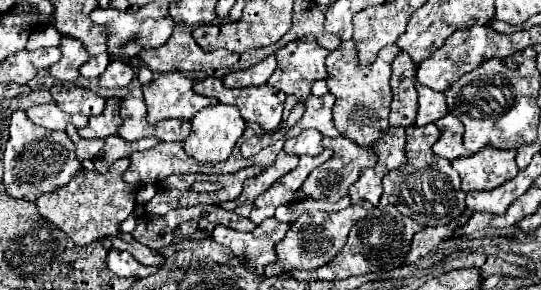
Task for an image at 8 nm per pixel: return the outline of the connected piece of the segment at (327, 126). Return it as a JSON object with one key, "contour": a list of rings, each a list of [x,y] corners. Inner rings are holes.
{"contour":[[[326,94],[322,98],[308,96],[308,100],[304,104],[306,104],[306,112],[308,112],[308,128],[316,128],[318,132],[322,132],[324,136],[330,136],[330,138],[340,136],[338,130],[334,128],[330,112],[328,112],[328,108],[334,106],[332,94]],[[328,102],[332,102],[332,104],[328,104]]]}

